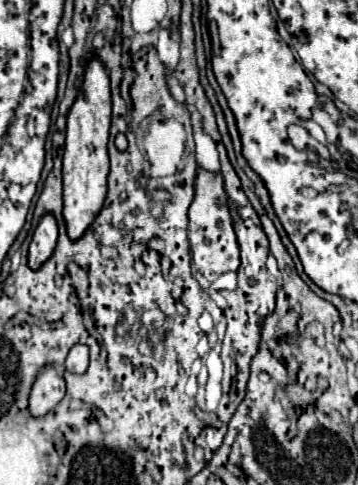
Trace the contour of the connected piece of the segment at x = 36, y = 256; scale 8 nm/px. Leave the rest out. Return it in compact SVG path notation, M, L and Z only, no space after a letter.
M45 213L33 233L33 241L29 247L29 267L39 269L39 265L47 261L47 257L51 257L55 243L57 243L57 221L51 213Z

